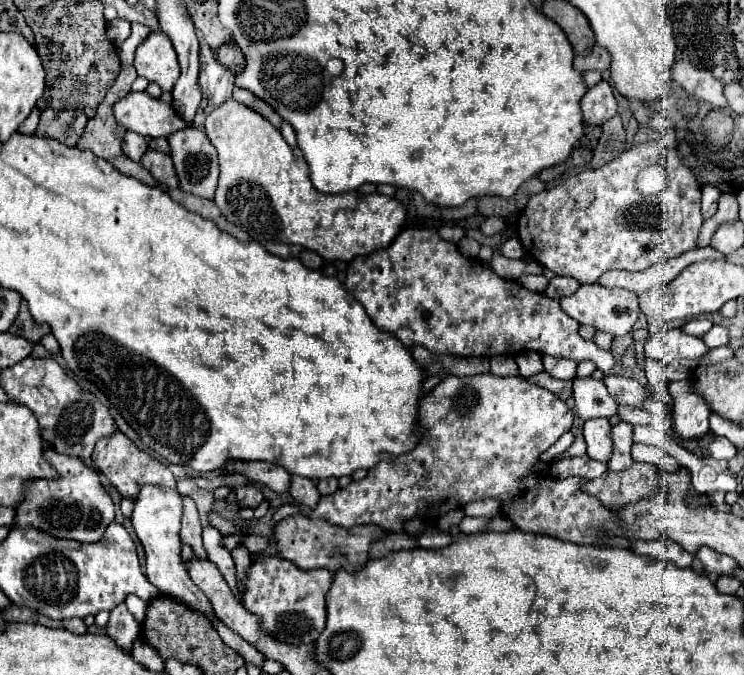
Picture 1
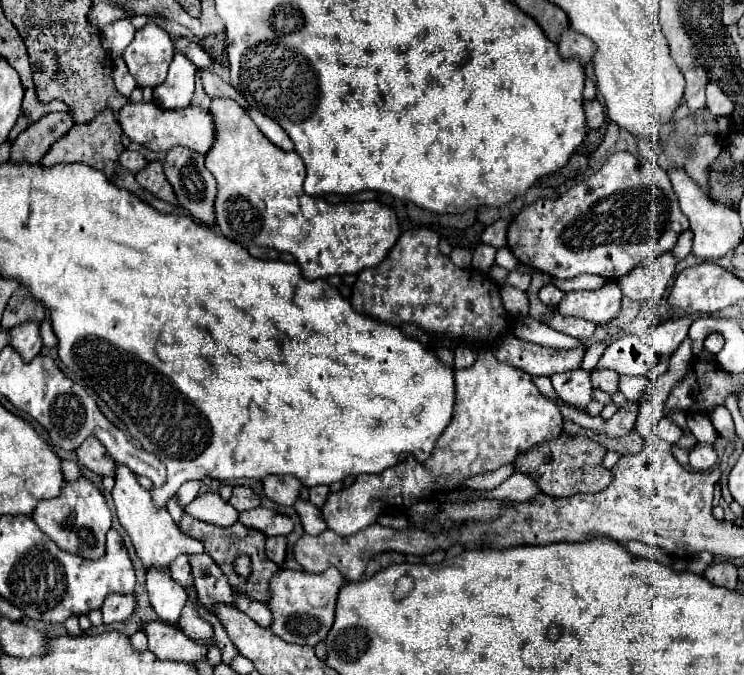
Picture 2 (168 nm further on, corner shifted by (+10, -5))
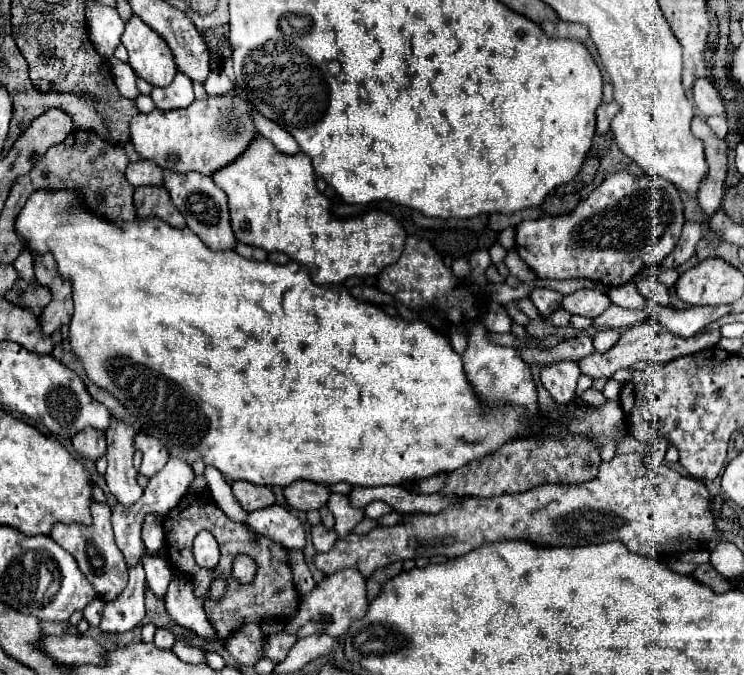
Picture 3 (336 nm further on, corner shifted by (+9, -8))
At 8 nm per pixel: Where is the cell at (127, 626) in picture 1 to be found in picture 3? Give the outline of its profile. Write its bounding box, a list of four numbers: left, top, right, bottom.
[99,563,145,633]

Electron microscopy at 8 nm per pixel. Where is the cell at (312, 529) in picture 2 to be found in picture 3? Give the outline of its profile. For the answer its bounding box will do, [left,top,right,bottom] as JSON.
[311,525,337,553]

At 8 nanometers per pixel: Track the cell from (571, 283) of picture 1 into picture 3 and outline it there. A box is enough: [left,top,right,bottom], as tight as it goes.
[529,289,563,315]

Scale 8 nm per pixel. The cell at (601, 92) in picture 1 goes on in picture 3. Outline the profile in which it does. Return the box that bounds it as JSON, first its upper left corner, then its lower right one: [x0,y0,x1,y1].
[595,101,619,135]

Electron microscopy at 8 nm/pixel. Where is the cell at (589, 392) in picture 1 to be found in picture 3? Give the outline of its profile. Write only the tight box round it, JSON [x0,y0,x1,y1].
[541,361,581,403]

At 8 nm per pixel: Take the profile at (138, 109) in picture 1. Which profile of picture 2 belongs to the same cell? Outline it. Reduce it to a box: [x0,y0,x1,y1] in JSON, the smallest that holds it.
[120,102,216,154]

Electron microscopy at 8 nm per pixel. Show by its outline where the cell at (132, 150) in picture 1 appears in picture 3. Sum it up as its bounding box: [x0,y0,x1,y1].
[125,159,163,185]

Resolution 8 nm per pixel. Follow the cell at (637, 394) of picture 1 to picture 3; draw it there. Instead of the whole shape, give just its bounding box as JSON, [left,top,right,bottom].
[579,321,721,379]

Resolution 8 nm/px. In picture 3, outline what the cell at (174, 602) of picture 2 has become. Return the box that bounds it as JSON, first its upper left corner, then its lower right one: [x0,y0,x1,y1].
[143,515,165,553]

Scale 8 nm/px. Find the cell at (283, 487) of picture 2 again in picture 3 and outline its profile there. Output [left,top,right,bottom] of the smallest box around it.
[283,481,329,511]

